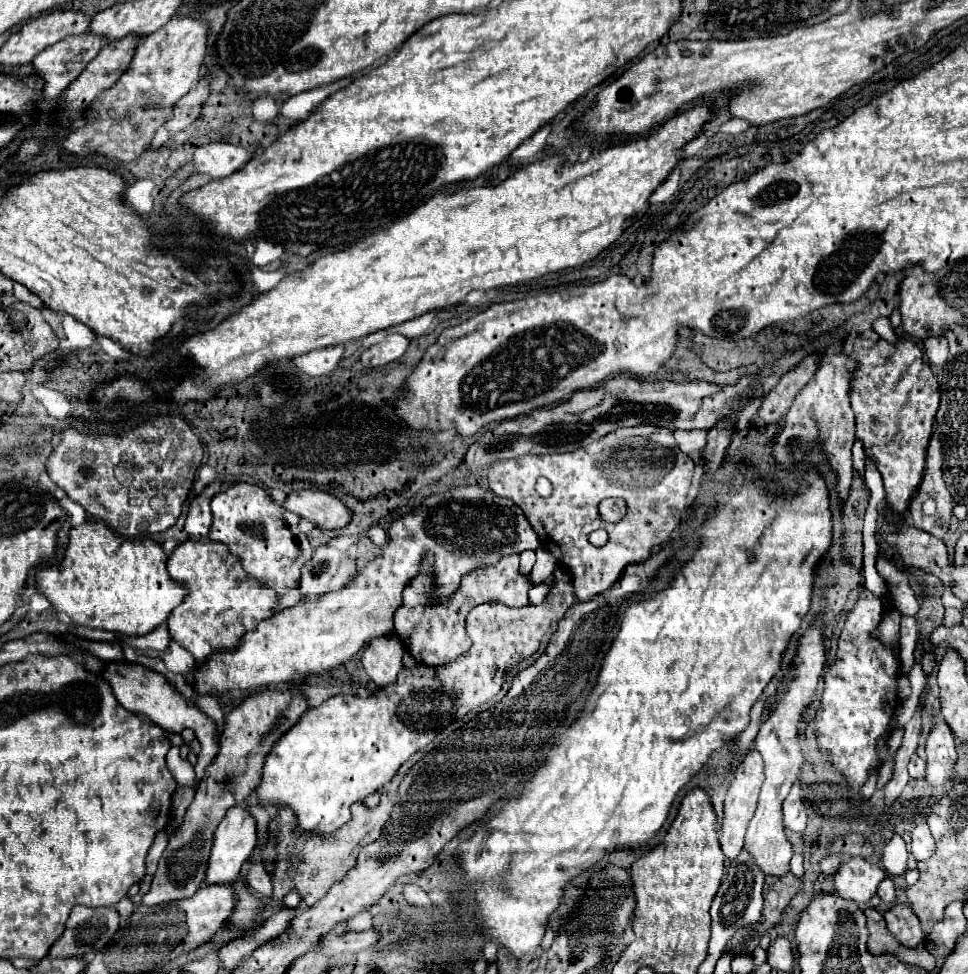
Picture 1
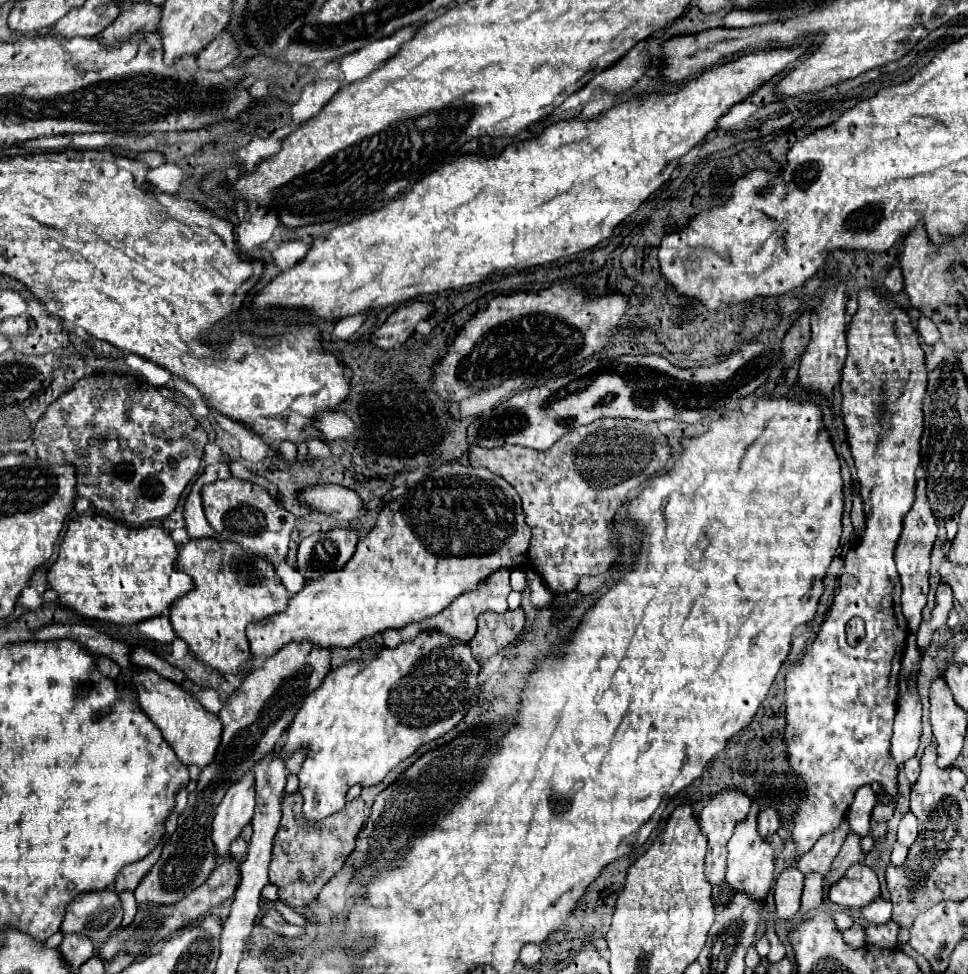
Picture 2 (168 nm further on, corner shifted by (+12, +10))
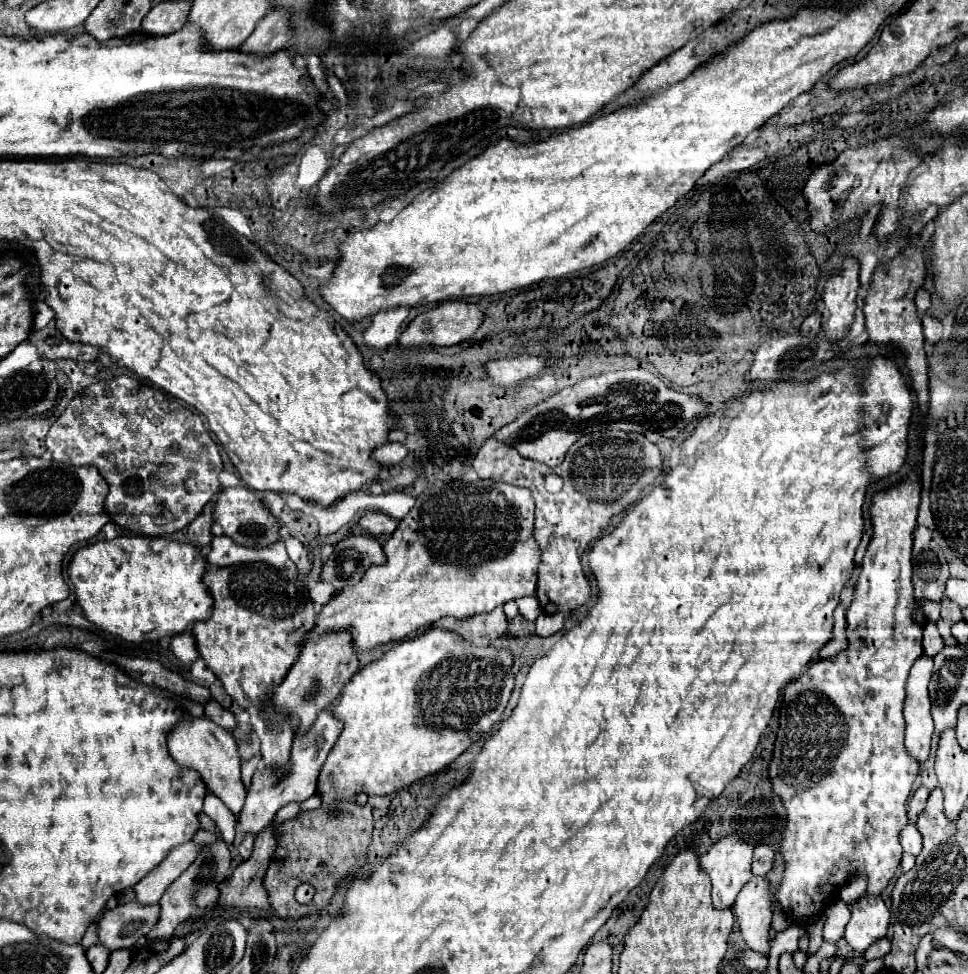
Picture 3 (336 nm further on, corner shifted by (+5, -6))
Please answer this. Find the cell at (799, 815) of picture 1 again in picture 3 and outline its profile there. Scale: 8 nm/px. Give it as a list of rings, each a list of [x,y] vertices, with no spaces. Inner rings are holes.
[[[757,844],[757,846],[755,846],[755,854],[753,854],[751,872],[753,872],[755,876],[765,876],[765,874],[773,868],[773,860],[775,860],[773,848],[767,846],[767,844]]]

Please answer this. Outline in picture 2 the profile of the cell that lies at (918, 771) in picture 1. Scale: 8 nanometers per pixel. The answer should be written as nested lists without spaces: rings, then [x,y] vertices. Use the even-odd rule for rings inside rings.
[[[910,758],[910,760],[906,760],[906,762],[904,762],[904,772],[906,772],[908,780],[914,784],[914,782],[916,782],[916,778],[918,778],[918,774],[920,774],[918,758]]]

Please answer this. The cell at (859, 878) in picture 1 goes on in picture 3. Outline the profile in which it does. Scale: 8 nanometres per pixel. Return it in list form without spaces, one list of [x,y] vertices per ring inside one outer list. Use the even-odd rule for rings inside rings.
[[[865,896],[851,906],[851,920],[845,930],[845,940],[855,952],[865,952],[873,942],[887,936],[891,914],[885,902],[877,896]]]

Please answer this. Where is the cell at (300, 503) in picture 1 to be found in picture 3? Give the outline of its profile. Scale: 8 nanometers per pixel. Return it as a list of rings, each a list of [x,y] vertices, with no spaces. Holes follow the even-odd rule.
[[[367,512],[361,522],[359,522],[371,536],[381,536],[381,534],[387,534],[391,536],[395,532],[395,528],[399,526],[399,520],[397,518],[391,518],[387,514],[381,514],[381,512]]]

